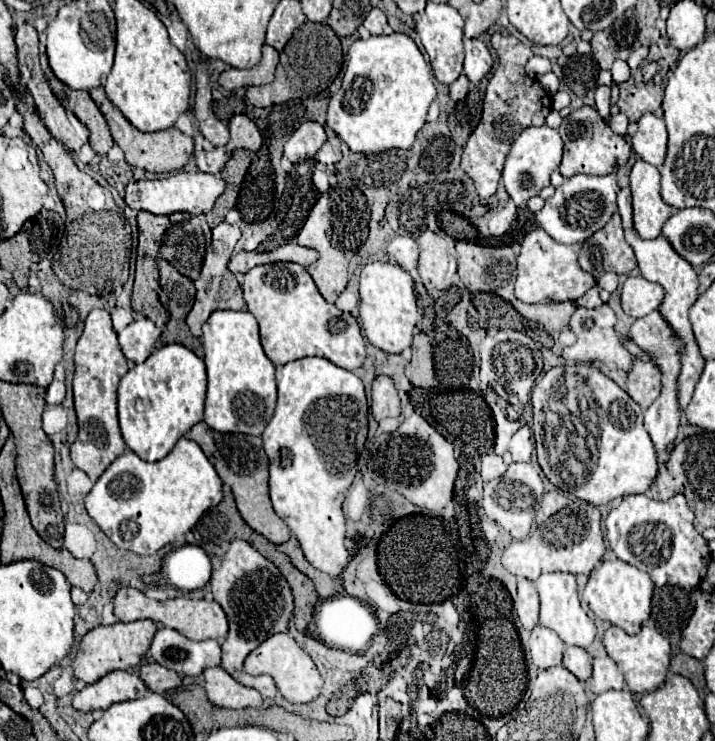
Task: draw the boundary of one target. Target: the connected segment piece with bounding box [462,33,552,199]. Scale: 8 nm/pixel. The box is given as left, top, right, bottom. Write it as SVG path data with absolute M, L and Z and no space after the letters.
M500 33L492 35L492 47L498 55L498 69L488 81L486 97L484 97L484 111L478 127L470 135L464 153L462 153L462 169L470 175L470 179L476 185L476 191L482 199L492 197L498 189L504 159L508 155L508 147L516 141L516 135L524 131L524 127L540 127L546 121L546 115L552 111L552 99L542 89L542 85L534 79L530 79L524 73L524 65L534 55L530 45L518 41L516 37L508 35L502 37Z

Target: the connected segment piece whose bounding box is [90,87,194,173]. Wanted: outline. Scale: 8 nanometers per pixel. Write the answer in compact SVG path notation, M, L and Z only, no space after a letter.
M104 87L92 89L90 97L98 105L98 109L102 111L102 115L104 115L108 127L110 127L110 133L114 137L114 143L126 153L126 163L128 165L146 169L150 173L170 173L170 171L182 169L188 163L188 159L192 155L192 147L194 147L192 137L180 133L176 127L170 127L170 129L164 129L164 131L156 131L156 133L142 133L134 125L130 125L130 121L120 113L118 107L114 107L110 103L110 99L104 93Z

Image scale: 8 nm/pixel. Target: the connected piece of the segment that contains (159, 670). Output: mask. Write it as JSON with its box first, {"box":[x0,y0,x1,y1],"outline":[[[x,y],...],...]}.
{"box":[140,663,180,693],"outline":[[[146,663],[140,667],[140,679],[146,683],[150,691],[166,693],[180,687],[180,675],[176,671],[170,671],[158,663]]]}

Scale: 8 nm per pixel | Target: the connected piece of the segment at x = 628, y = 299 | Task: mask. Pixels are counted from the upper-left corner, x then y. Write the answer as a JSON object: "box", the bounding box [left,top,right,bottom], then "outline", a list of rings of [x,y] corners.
{"box":[622,277,664,319],"outline":[[[628,277],[622,287],[622,309],[626,315],[638,319],[660,307],[664,289],[644,277]]]}

